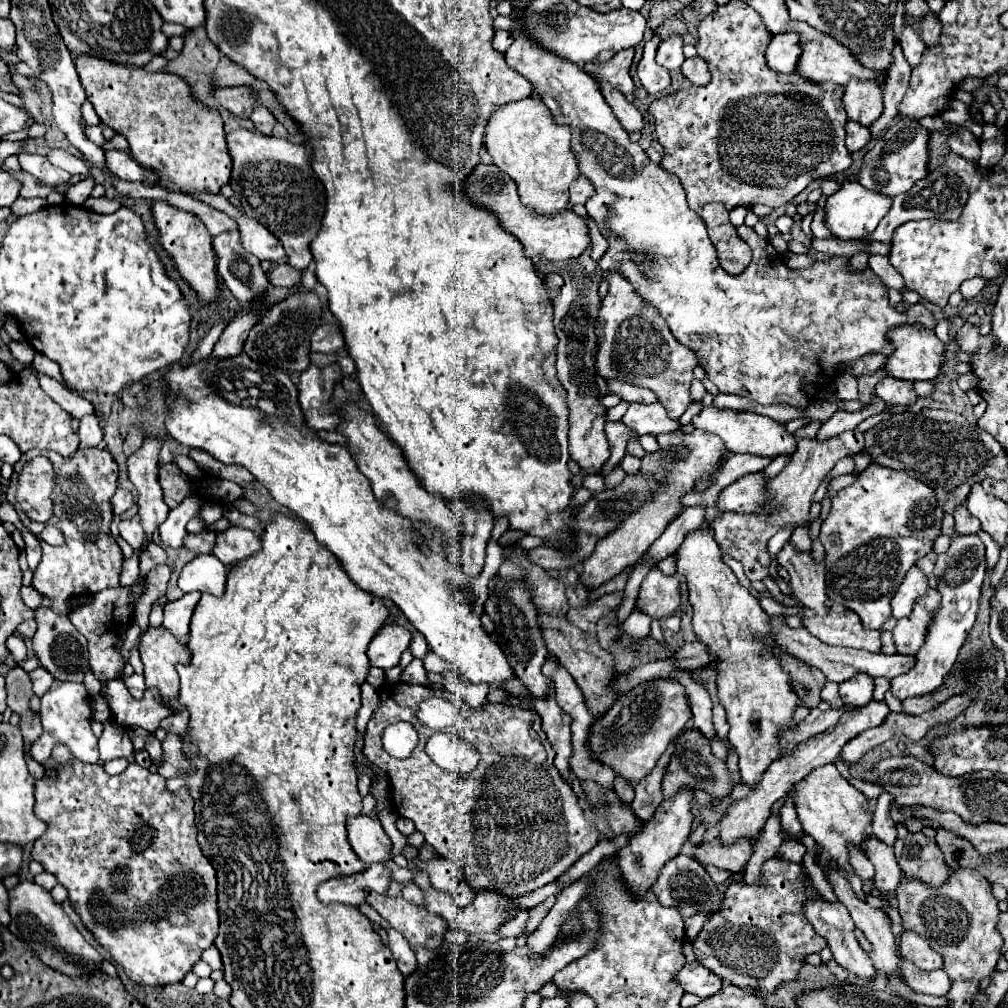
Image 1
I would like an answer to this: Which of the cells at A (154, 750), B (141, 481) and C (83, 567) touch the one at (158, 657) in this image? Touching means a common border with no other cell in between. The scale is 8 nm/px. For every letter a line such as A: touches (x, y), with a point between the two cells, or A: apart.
A: apart
B: apart
C: apart

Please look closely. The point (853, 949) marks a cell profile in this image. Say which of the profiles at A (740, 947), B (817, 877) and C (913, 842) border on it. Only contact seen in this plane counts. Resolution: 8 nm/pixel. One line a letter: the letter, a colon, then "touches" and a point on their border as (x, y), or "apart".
A: touches (811, 923)
B: touches (827, 900)
C: apart

